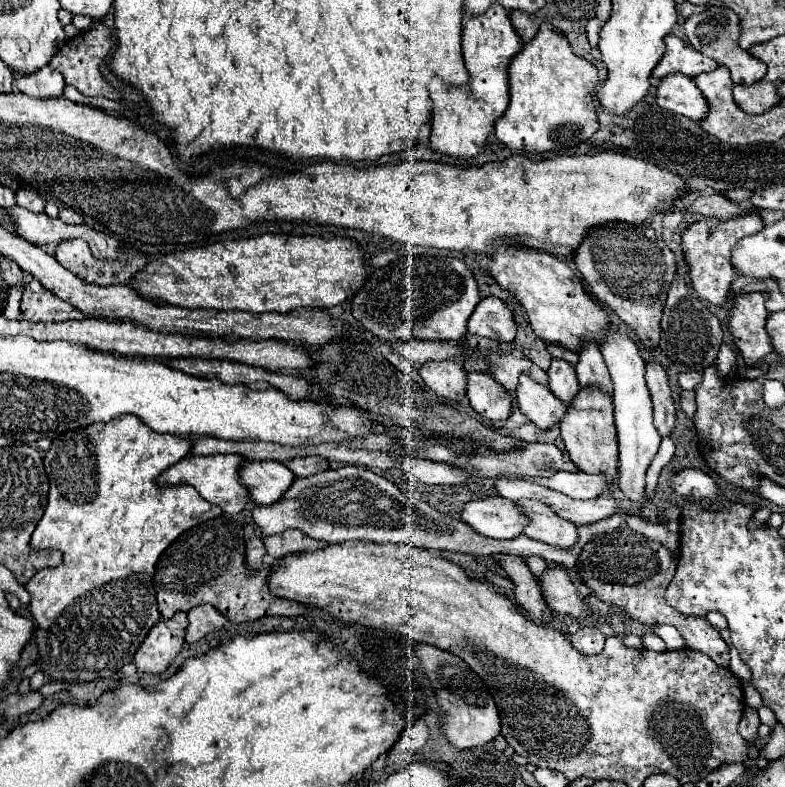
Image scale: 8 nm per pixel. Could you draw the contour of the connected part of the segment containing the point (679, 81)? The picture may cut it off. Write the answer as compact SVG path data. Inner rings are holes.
M673 73L661 79L657 87L657 105L693 121L701 121L709 111L707 101L697 89L695 81L681 73Z

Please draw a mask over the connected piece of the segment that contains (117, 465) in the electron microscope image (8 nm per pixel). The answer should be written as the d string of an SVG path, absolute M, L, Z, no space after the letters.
M119 415L109 423L93 423L85 429L59 435L45 453L49 475L49 503L31 537L31 549L59 549L63 563L39 571L25 589L31 593L29 613L35 619L35 643L39 647L41 671L63 683L89 683L113 677L133 655L149 629L161 619L153 591L153 571L159 555L187 529L221 515L221 509L201 499L189 487L159 487L157 477L181 457L189 455L193 443L175 435L151 431L139 417Z

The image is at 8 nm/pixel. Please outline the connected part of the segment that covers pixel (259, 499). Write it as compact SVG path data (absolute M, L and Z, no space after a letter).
M279 461L243 463L239 469L239 481L247 487L251 499L259 505L271 505L281 499L289 489L295 475Z

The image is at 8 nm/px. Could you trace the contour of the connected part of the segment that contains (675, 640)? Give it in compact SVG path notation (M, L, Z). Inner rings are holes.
M653 625L651 629L653 629L655 635L659 635L667 643L669 651L673 651L673 649L685 649L685 641L683 641L681 633L675 627L671 627L671 625Z

